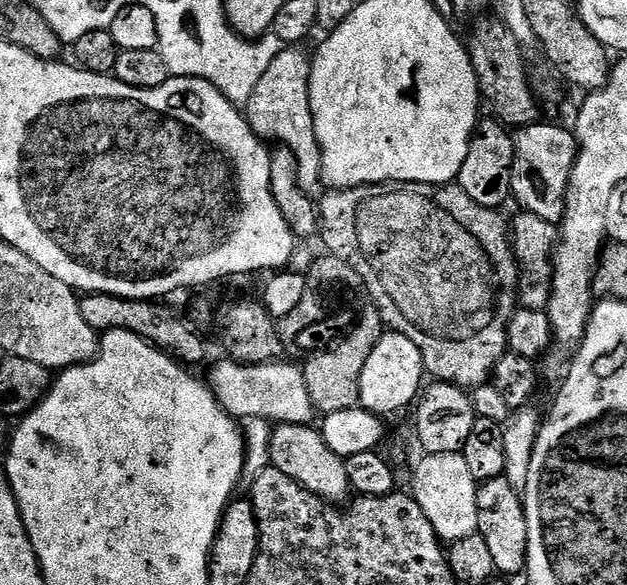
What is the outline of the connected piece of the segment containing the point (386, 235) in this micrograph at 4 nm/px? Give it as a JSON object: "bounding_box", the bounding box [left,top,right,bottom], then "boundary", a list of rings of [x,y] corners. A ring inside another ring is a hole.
{"bounding_box":[318,183,521,389],"boundary":[[[370,183],[368,187],[348,187],[346,189],[331,189],[328,195],[318,200],[319,231],[323,235],[323,243],[330,254],[336,255],[341,261],[349,261],[353,269],[363,278],[363,286],[370,302],[381,313],[384,324],[390,330],[399,331],[417,349],[421,349],[424,372],[432,380],[440,383],[453,383],[456,387],[474,389],[492,378],[497,361],[506,355],[507,326],[511,315],[517,310],[517,288],[521,272],[515,262],[515,252],[511,250],[511,237],[509,223],[499,216],[500,212],[494,207],[482,207],[469,197],[457,185],[444,185],[441,183]]]}

